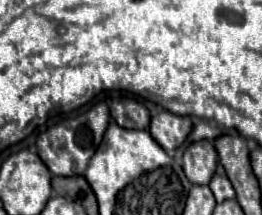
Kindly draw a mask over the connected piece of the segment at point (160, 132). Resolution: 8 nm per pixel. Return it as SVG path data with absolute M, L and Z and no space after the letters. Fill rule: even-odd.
M160 111L156 117L152 117L148 131L160 147L164 147L166 151L172 151L184 143L190 129L192 129L190 117L180 117L170 111Z

